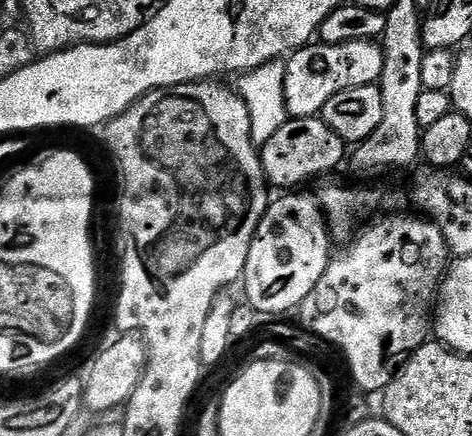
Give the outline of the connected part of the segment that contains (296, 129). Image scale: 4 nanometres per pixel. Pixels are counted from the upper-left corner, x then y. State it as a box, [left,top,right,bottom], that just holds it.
[261,117,345,189]

